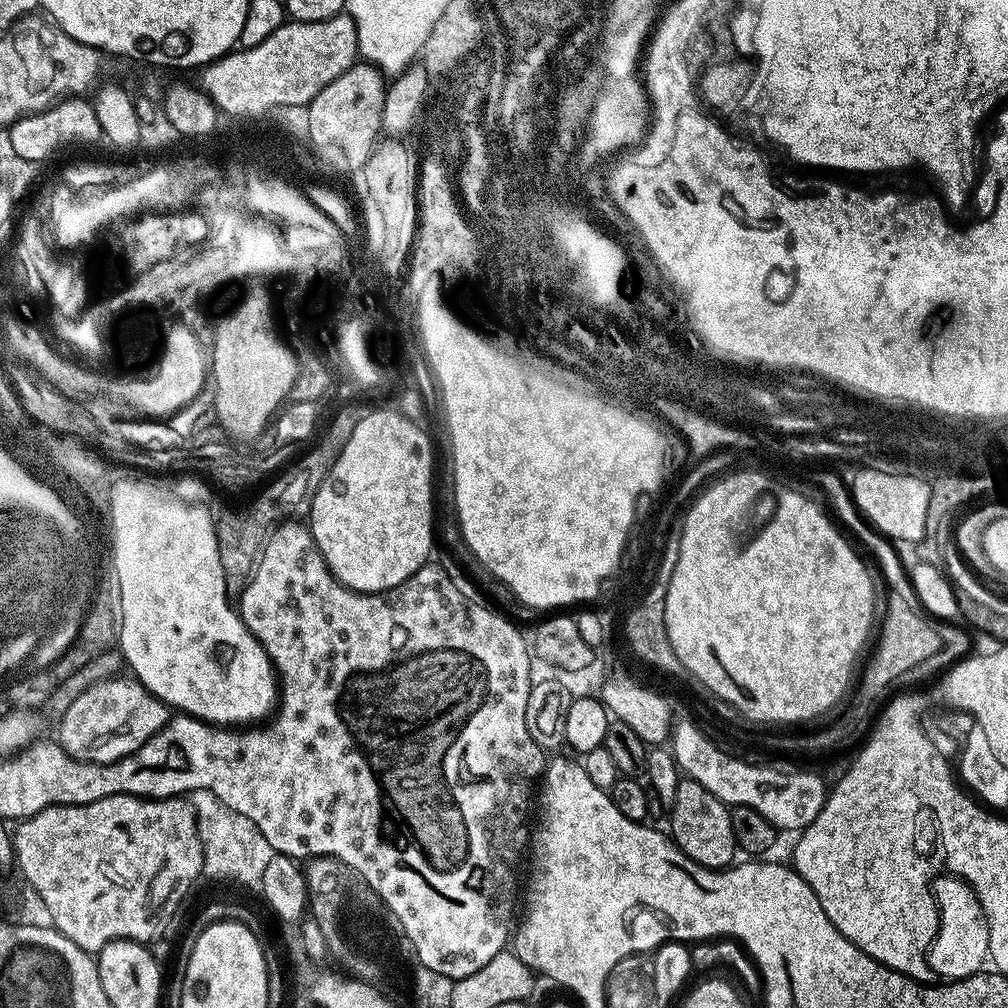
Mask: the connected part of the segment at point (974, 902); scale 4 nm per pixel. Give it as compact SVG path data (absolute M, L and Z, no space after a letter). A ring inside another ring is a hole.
M955 874L935 877L930 887L939 908L939 930L928 949L928 964L933 973L944 980L962 980L977 975L990 956L991 932L976 892Z

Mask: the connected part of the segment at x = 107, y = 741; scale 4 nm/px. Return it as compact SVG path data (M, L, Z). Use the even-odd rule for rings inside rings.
M113 678L86 690L59 717L61 744L75 760L91 764L113 764L138 750L170 719L170 709L163 700L147 692L135 678Z

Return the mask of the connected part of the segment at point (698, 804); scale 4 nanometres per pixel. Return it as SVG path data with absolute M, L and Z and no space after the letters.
M687 778L681 779L678 790L674 790L674 802L670 805L670 816L671 812L672 832L670 831L670 839L672 843L680 847L682 854L686 854L686 858L698 862L698 866L703 868L714 868L717 870L729 867L737 859L738 849L734 838L734 826L730 826L729 805L725 804L724 801L717 798L714 794L710 794L710 790L706 790L706 786L702 786L698 782Z

